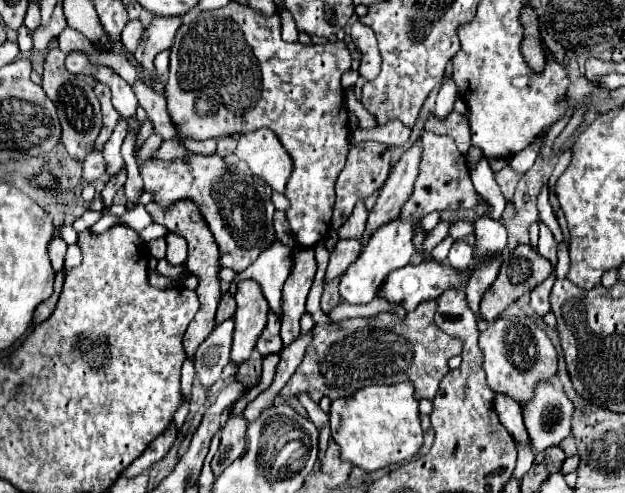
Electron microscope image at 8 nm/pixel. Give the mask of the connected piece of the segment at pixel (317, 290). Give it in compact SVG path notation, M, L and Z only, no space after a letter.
M322 242L316 244L316 278L310 288L306 312L314 318L314 338L306 348L306 356L290 382L282 388L282 398L292 398L298 392L308 392L314 402L320 402L324 396L330 400L348 398L360 388L370 384L398 384L406 378L416 388L416 398L434 398L438 392L440 380L448 374L448 360L460 356L464 346L460 338L448 336L434 322L436 302L424 302L414 312L408 312L404 318L392 316L392 312L380 312L370 318L352 318L336 324L326 324L326 314L320 308L320 296L324 288L324 276L328 266L328 250Z

